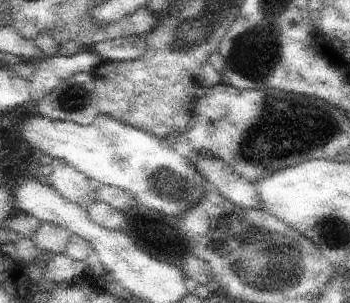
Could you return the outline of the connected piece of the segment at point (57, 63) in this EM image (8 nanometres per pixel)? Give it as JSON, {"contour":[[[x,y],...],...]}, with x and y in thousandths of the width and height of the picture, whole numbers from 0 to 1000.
{"contour":[[[229,168],[206,188],[126,188],[103,208],[103,241],[86,267],[91,333],[109,347],[143,300],[154,300],[177,267],[200,261],[217,241],[263,241],[291,208],[291,188],[269,168]]]}

